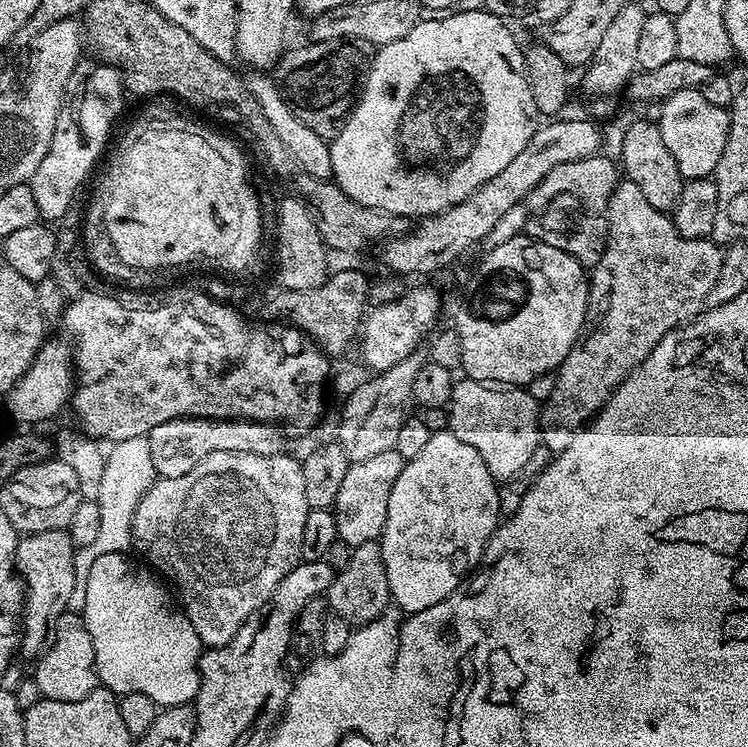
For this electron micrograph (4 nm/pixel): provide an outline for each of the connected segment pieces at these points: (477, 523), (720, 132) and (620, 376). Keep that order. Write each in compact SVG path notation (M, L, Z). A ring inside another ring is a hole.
M451 430L433 432L430 442L418 453L418 458L405 463L394 490L390 490L390 506L386 510L386 526L379 538L382 562L386 566L388 594L404 614L421 612L460 587L462 581L484 558L488 539L501 523L498 506L498 482L490 474L482 454L474 446L466 446Z
M699 88L682 90L669 96L659 108L658 123L662 142L666 144L670 158L674 158L681 177L684 180L703 180L711 177L718 166L718 158L722 158L722 150L726 150L729 109L710 106L710 102L702 98Z
M624 178L617 183L608 199L606 219L608 245L590 272L588 316L584 320L584 330L555 373L554 390L542 404L542 424L545 429L557 428L560 432L571 433L587 425L607 404L608 397L652 353L654 346L658 346L662 338L670 334L670 330L688 323L704 311L710 290L714 290L714 282L718 282L718 274L722 270L724 252L721 245L711 239L695 240L678 234L672 225L671 215L650 206L632 180Z

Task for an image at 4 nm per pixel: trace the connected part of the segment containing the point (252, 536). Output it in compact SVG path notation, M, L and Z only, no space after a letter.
M211 452L190 470L190 474L182 474L182 478L160 478L149 488L147 494L138 502L132 519L133 545L149 560L157 573L165 572L176 583L176 588L181 592L179 603L182 611L188 617L188 621L194 626L201 645L205 649L221 648L238 634L240 627L250 618L250 614L258 611L263 604L278 590L278 582L290 574L302 563L302 529L306 527L306 514L309 507L306 502L306 482L302 478L300 469L301 461L292 456L272 456L273 454L261 454L259 452Z

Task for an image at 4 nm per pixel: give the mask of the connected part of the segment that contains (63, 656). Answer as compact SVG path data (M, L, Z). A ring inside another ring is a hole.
M72 610L61 614L48 647L35 664L34 678L38 682L40 695L45 700L78 702L98 687L94 642L90 638L90 630L84 624L83 615Z

